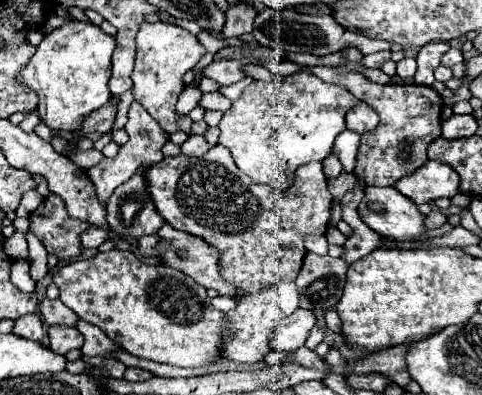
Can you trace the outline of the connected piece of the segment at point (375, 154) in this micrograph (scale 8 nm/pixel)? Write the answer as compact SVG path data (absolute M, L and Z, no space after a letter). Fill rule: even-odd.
M306 66L306 68L310 68L310 72L324 82L346 86L356 98L372 106L380 116L380 124L376 126L376 130L362 136L358 158L356 158L354 174L366 186L392 186L396 178L402 178L414 172L428 160L426 148L434 138L440 136L440 110L444 106L436 90L432 90L430 86L418 86L418 84L382 86L368 80L358 70L340 72L328 66Z

